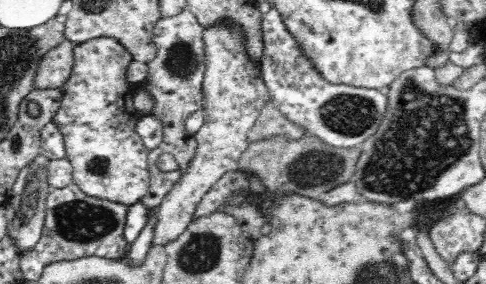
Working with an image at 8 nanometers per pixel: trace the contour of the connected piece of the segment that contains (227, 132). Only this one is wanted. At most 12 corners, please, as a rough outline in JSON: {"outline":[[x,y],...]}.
{"outline":[[233,18],[204,29],[204,124],[158,207],[177,240],[249,145],[270,101]]}

